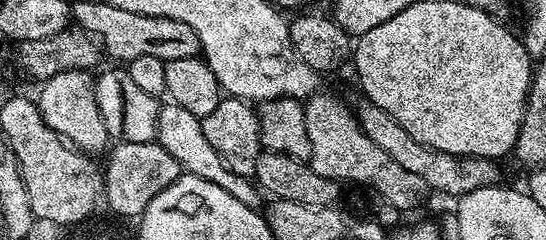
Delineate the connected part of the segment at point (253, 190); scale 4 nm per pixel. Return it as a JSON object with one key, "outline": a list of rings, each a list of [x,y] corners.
{"outline":[[[167,100],[160,105],[155,137],[165,148],[165,152],[169,152],[173,160],[177,160],[180,171],[201,176],[201,180],[209,180],[209,184],[217,184],[217,188],[225,188],[229,196],[237,196],[237,200],[241,200],[241,204],[249,208],[259,210],[264,205],[264,195],[260,187],[250,178],[237,176],[223,163],[221,156],[217,156],[217,152],[213,149],[213,144],[205,140],[202,121],[193,116],[193,112],[181,108],[181,104]]]}

